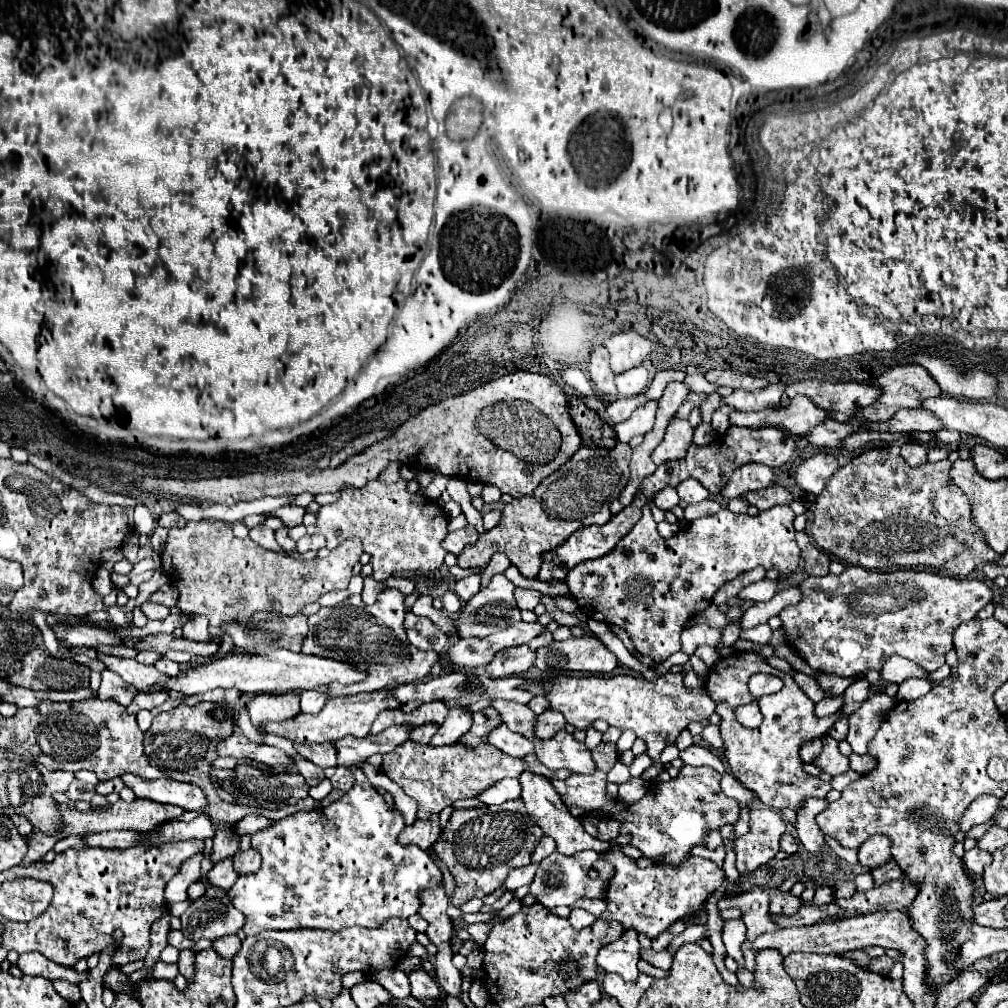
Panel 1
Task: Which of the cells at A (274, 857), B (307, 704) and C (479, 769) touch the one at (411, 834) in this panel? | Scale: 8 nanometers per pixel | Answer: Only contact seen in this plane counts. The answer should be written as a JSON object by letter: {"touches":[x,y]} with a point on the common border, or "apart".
{"A":{"touches":[409,843]},"B":"apart","C":{"touches":[428,816]}}

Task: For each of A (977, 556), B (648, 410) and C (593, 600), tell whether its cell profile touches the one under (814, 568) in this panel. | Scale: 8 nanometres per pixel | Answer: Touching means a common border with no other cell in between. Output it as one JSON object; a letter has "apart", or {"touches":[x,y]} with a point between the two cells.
{"A":{"touches":[818,546]},"B":"apart","C":{"touches":[798,547]}}

